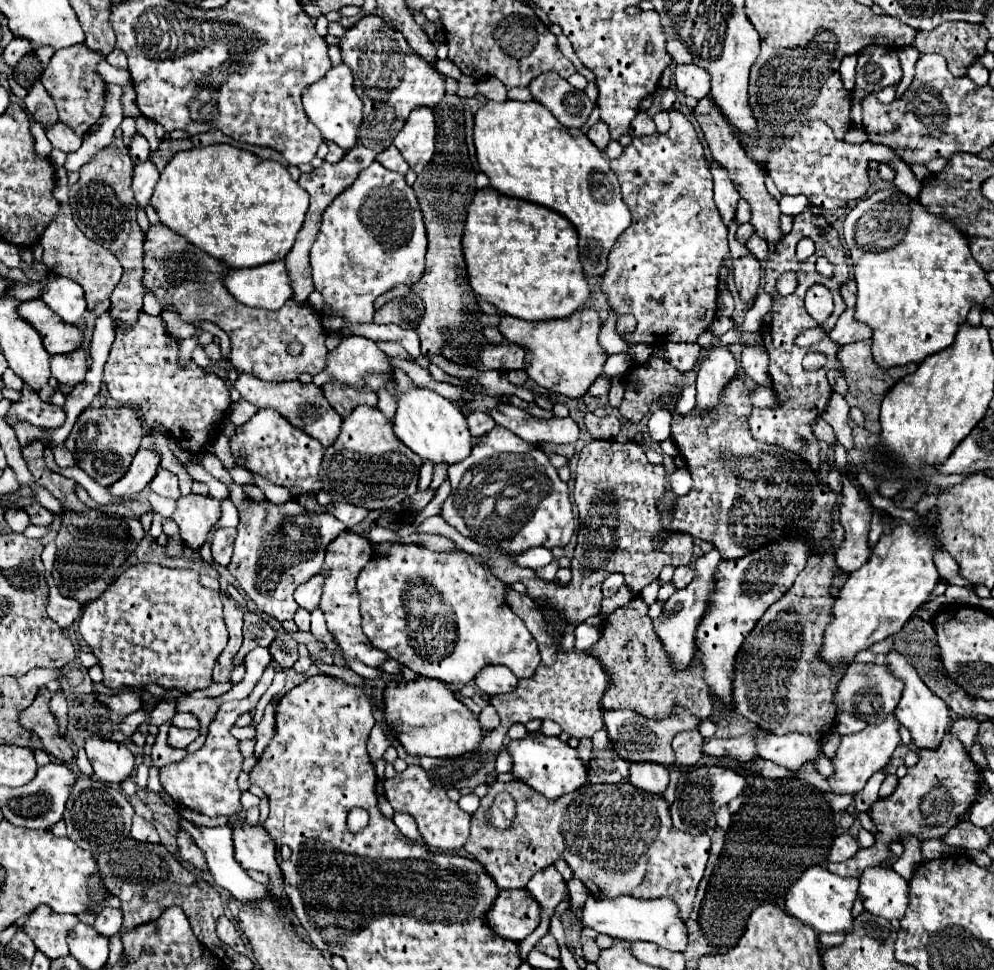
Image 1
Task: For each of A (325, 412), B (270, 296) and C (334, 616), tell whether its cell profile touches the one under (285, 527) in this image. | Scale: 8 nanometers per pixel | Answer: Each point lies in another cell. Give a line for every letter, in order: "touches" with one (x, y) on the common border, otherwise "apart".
A: apart
B: apart
C: touches (326, 548)

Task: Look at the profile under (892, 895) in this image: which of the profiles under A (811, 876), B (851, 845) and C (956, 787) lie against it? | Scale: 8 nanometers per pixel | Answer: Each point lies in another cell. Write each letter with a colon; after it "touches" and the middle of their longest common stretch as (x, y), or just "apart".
A: touches (858, 886)
B: apart
C: touches (869, 867)

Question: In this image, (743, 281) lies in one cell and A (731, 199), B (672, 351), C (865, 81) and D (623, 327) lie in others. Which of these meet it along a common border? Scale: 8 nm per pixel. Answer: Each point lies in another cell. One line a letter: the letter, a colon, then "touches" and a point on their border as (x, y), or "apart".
A: apart
B: apart
C: apart
D: apart

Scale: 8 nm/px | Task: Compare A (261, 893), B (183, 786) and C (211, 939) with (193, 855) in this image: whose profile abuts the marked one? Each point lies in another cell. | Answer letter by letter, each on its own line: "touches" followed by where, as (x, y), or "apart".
A: touches (197, 846)
B: apart
C: touches (185, 863)

